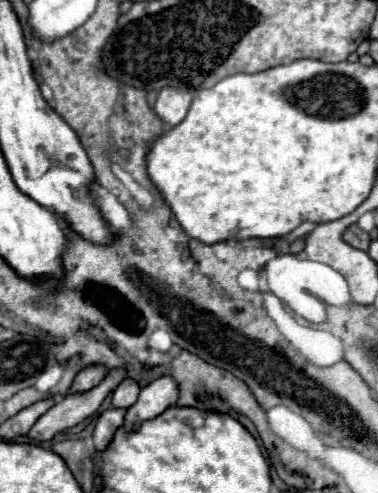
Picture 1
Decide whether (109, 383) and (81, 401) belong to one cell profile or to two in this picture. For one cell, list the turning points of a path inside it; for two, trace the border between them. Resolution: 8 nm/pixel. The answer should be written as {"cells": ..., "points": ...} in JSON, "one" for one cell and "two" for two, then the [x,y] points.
{"cells":"one","points":[[95,396]]}

